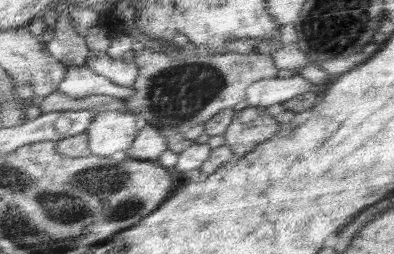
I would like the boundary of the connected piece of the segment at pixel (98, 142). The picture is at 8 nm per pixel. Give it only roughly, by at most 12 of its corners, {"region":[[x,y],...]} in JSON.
{"region":[[96,110],[88,147],[97,157],[130,148],[138,118]]}

